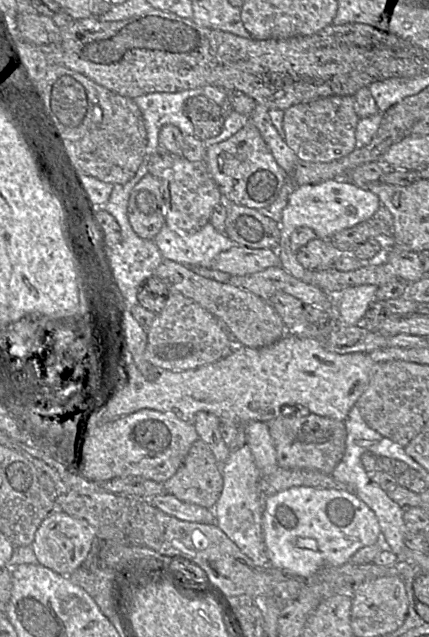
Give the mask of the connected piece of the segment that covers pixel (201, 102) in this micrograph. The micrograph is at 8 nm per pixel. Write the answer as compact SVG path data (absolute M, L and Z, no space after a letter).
M201 94L187 100L185 113L193 124L194 135L204 141L216 137L222 130L225 118L220 106Z

